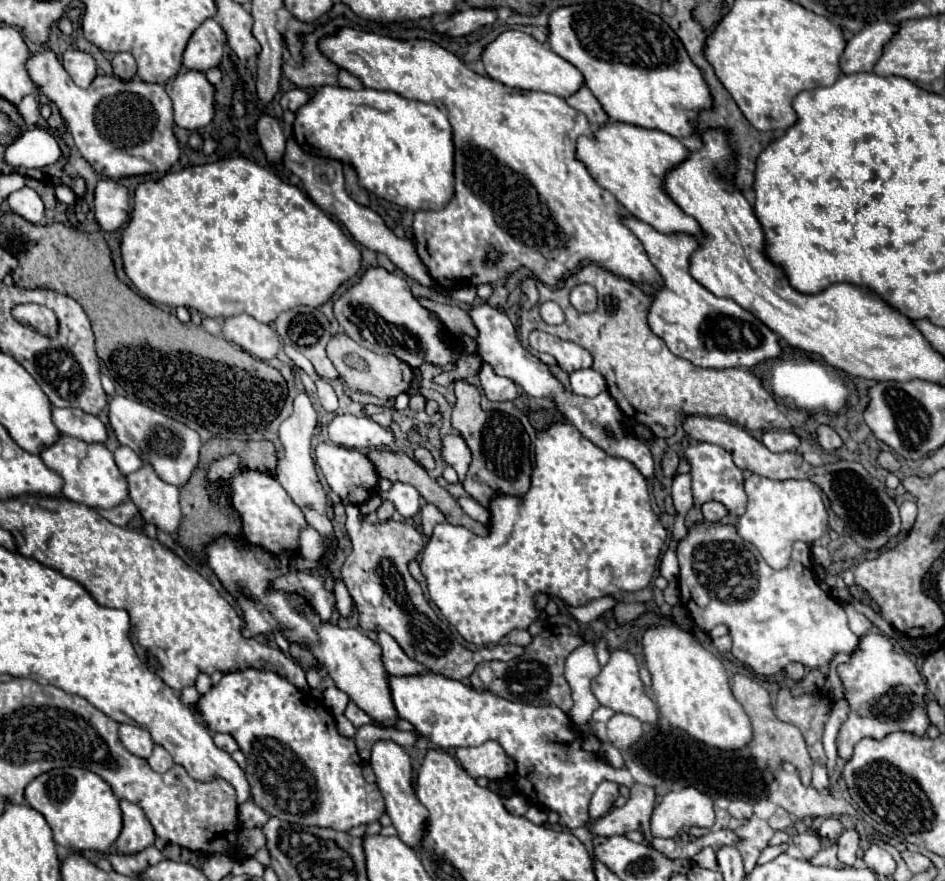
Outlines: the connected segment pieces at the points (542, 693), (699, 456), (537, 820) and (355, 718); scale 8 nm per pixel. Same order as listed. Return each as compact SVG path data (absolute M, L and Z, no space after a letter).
M548 626L542 634L534 636L526 652L510 662L486 662L494 670L494 682L492 684L482 684L478 678L478 672L474 670L470 676L472 688L478 692L488 690L500 698L506 700L518 700L524 704L534 704L534 706L546 706L548 702L562 708L562 712L570 712L574 700L570 692L570 684L564 678L564 662L570 652L574 652L578 646L582 646L584 640L576 634L570 632L568 626Z
M700 442L696 446L686 448L684 456L690 460L692 470L692 492L694 492L694 504L702 506L708 500L718 500L730 508L732 516L740 516L746 512L746 492L744 492L744 476L742 470L732 462L730 452L722 450L720 446Z
M530 806L530 810L524 814L530 822L534 822L534 824L546 824L546 820L548 820L548 814L546 814L546 810L544 808L540 808L540 806Z
M352 700L348 702L344 716L354 724L354 728L358 728L362 724L374 724L374 720L370 720L370 716L366 716L366 712L362 712L362 708L358 708Z

